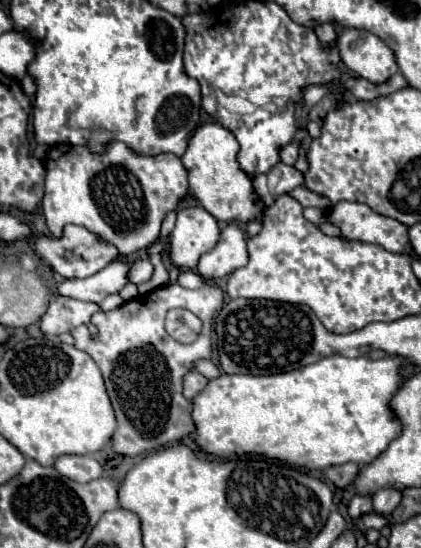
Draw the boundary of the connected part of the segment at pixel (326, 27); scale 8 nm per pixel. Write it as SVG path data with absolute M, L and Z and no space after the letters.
M319 23L319 25L315 25L313 29L315 29L315 33L317 33L317 37L319 37L319 41L321 41L323 45L329 45L329 43L335 41L335 37L337 37L337 33L335 33L335 29L333 29L331 23Z

